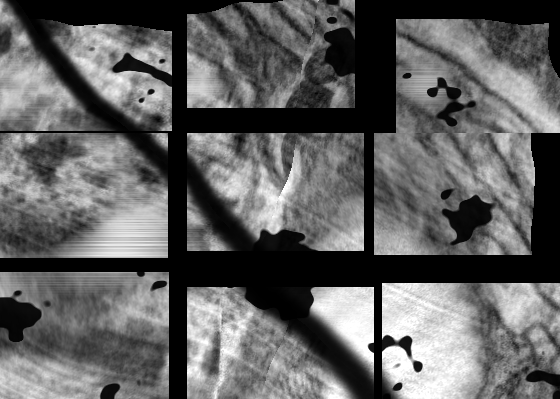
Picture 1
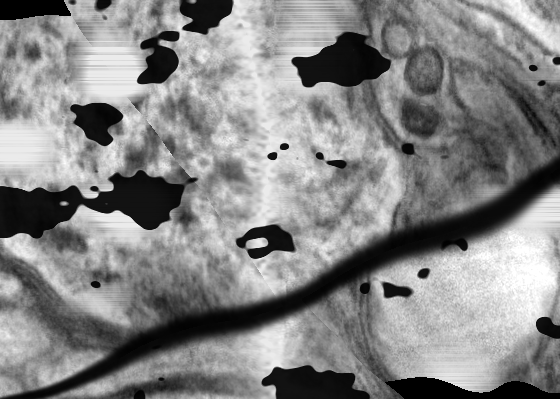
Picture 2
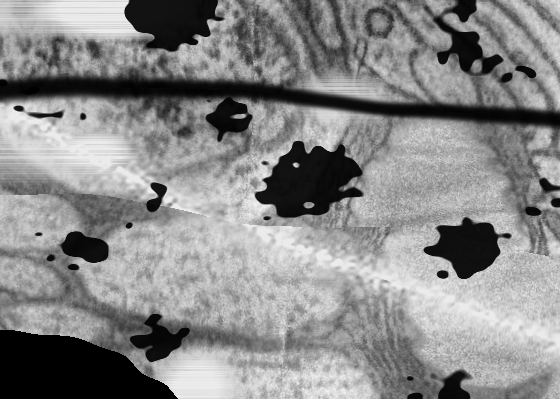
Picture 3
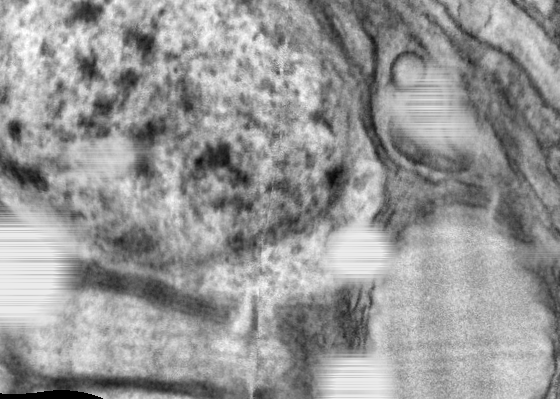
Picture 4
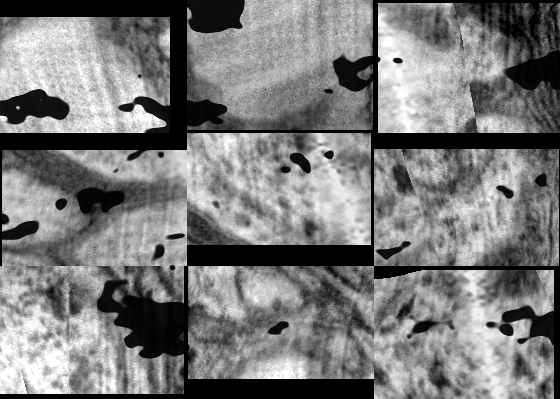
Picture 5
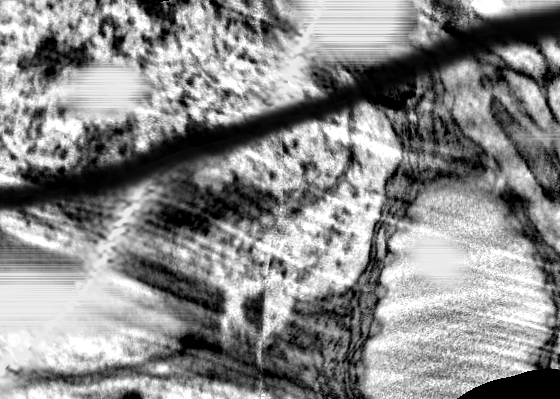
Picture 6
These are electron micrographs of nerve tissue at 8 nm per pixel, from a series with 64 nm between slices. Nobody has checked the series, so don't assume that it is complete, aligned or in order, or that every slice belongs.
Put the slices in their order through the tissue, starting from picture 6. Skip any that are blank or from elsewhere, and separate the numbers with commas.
6, 1, 2, 4, 3, 5

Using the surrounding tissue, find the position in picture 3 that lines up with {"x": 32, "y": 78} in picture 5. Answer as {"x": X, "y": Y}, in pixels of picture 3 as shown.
{"x": 405, "y": 176}

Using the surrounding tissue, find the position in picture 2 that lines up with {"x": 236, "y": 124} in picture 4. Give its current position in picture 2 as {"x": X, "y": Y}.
{"x": 245, "y": 140}

